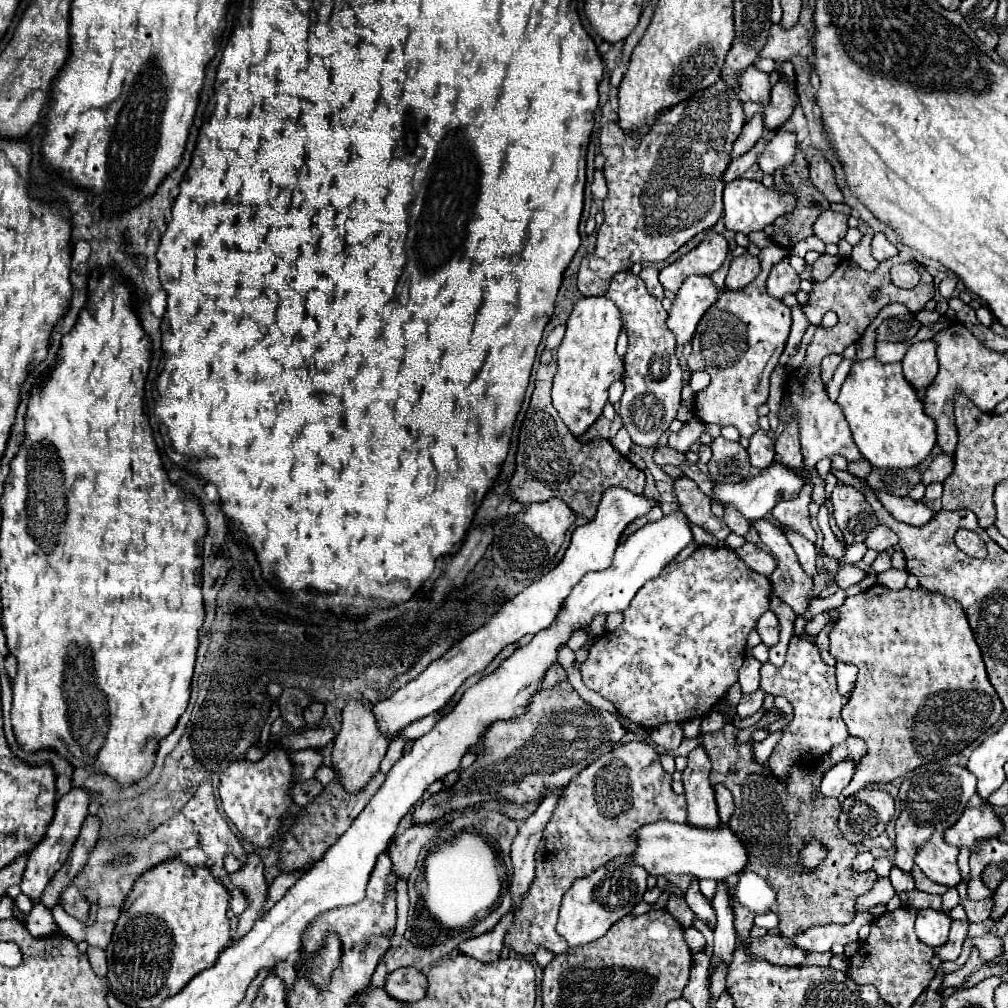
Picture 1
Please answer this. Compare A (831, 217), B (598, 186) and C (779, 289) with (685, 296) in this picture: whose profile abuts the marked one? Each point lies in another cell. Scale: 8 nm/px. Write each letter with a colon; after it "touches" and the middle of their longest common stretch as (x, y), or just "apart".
A: apart
B: apart
C: apart

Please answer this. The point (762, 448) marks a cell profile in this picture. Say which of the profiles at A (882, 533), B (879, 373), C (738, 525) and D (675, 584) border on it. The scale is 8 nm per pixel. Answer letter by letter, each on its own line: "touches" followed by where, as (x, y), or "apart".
A: apart
B: apart
C: apart
D: apart

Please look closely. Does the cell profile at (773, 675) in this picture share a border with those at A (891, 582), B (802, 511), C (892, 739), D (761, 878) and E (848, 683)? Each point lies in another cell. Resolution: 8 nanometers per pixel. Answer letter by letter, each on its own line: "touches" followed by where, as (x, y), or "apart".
A: apart
B: apart
C: touches (842, 717)
D: touches (790, 771)
E: touches (836, 684)

